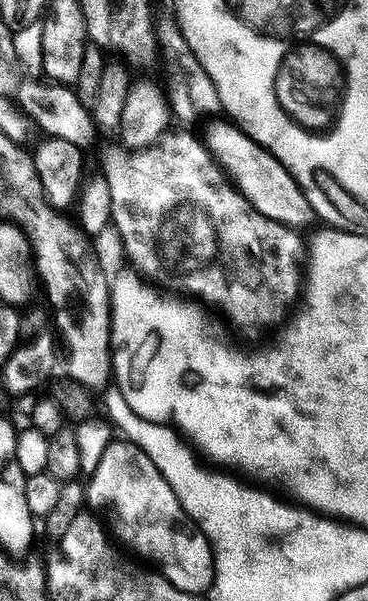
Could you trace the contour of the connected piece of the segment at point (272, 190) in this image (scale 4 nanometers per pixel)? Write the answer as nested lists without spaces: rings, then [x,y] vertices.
[[[232,121],[213,122],[205,130],[203,145],[221,167],[226,178],[236,186],[238,193],[248,200],[263,216],[288,228],[305,226],[315,215],[307,204],[297,182],[286,173],[276,159],[263,153]]]

